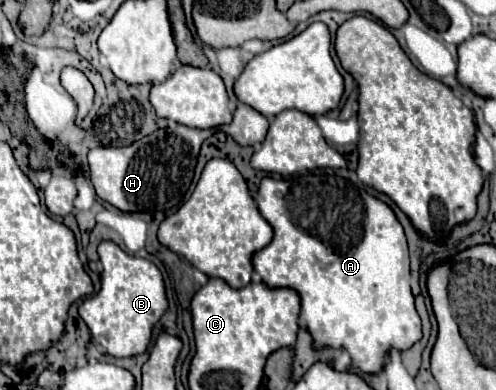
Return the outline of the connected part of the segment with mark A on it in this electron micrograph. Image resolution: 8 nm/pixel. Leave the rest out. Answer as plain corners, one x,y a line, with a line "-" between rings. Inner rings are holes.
302,171
284,179
264,177
258,187
256,203
262,217
272,225
274,239
254,255
254,269
268,287
290,287
300,295
300,319
312,333
316,347
346,347
358,369
376,373
384,367
384,353
390,347
408,349
422,337
420,317
410,291
406,235
394,211
384,201
332,171
-
360,201
364,207
362,235

